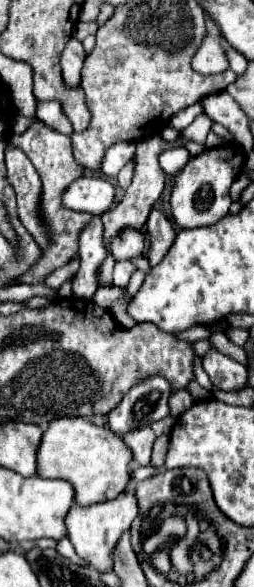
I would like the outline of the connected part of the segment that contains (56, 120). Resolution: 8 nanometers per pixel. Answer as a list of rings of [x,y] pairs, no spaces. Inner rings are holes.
[[[57,100],[45,101],[45,103],[39,103],[37,105],[37,117],[47,123],[49,127],[61,131],[61,133],[71,133],[71,123],[69,119],[65,117],[65,112],[62,109],[61,103]]]

